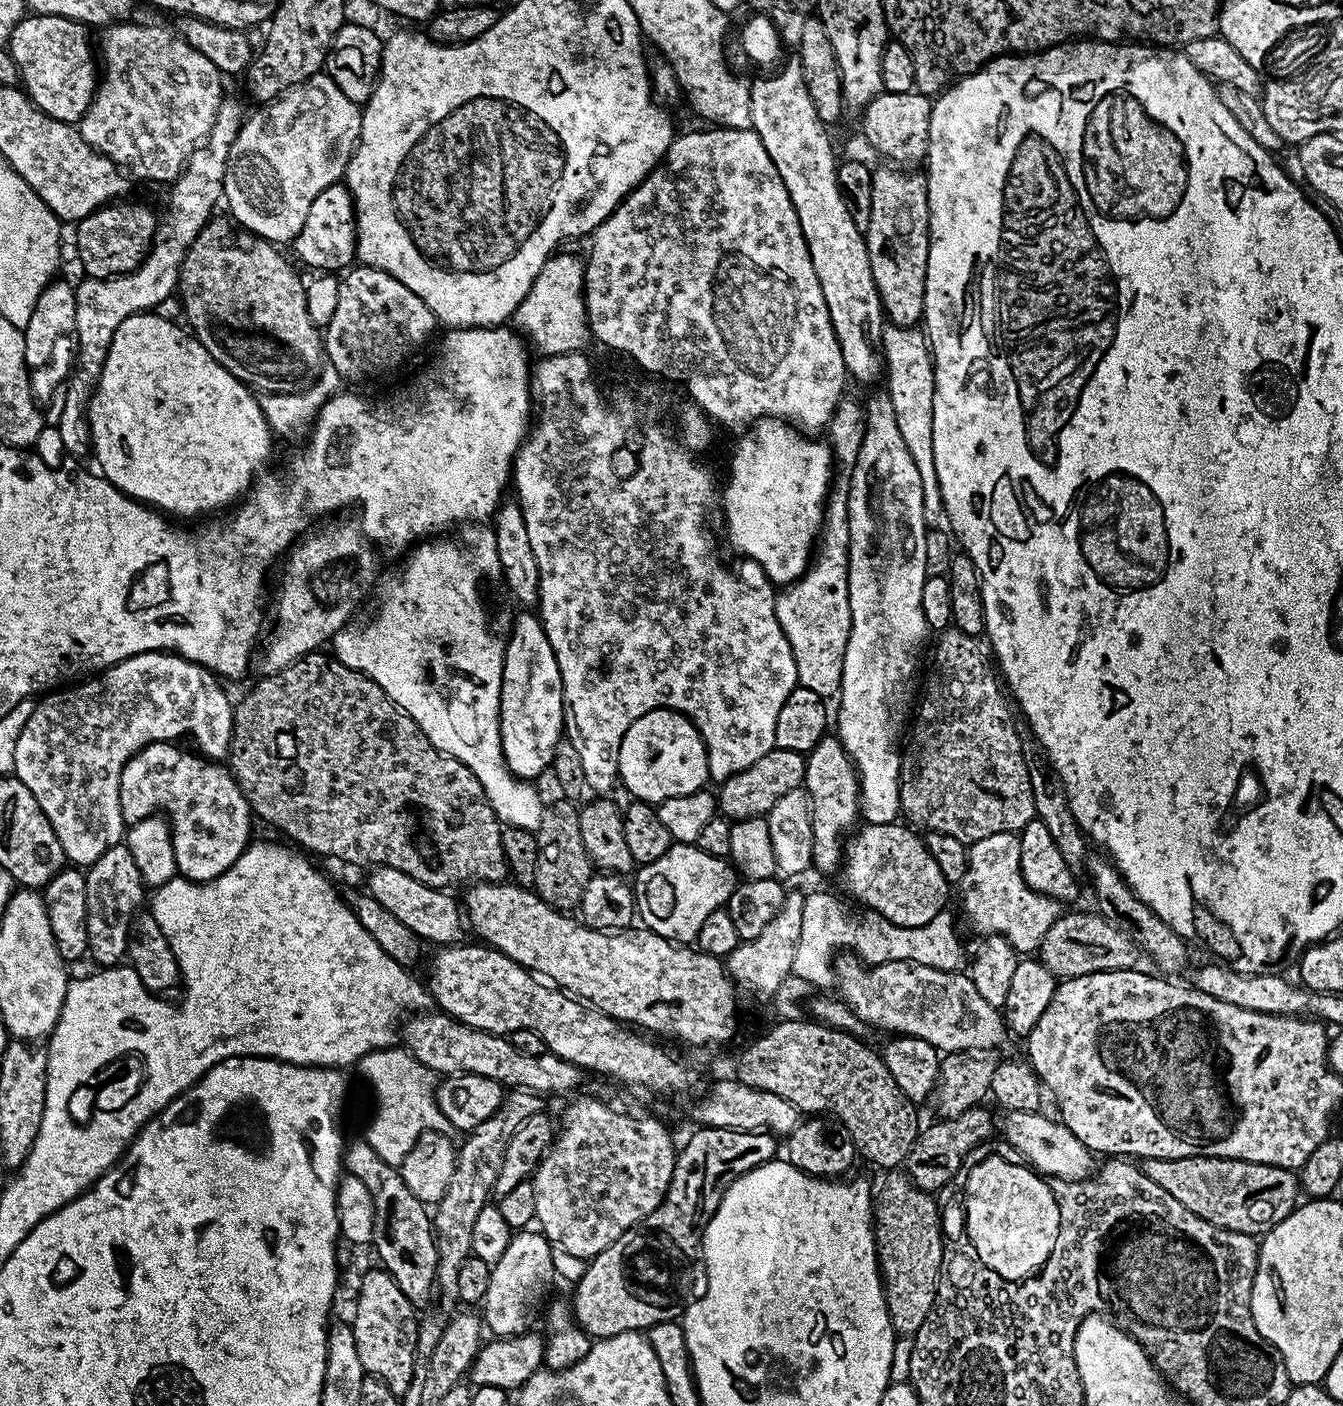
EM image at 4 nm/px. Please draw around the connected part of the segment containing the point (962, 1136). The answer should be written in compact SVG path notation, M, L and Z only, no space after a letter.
M977 1106L966 1110L966 1114L958 1114L958 1118L949 1120L937 1119L923 1129L917 1136L914 1146L910 1150L906 1161L908 1177L924 1192L939 1193L939 1188L944 1188L965 1167L970 1150L974 1150L977 1144L993 1139L994 1120L987 1112L987 1107Z

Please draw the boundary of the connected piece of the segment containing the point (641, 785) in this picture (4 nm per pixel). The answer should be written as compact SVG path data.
M669 708L650 710L632 723L618 750L618 766L619 779L633 792L631 795L653 806L666 798L699 792L710 780L708 751L700 731L687 716Z

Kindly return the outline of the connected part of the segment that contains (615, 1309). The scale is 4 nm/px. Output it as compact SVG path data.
M703 1126L695 1130L697 1132L679 1149L672 1181L658 1210L651 1212L635 1228L626 1230L626 1234L622 1234L618 1242L606 1246L602 1254L587 1261L585 1273L574 1284L576 1293L570 1296L572 1314L586 1335L603 1338L614 1334L640 1332L662 1322L679 1321L684 1315L686 1300L680 1297L676 1287L687 1282L688 1275L692 1272L692 1263L695 1260L697 1263L701 1255L704 1231L714 1210L718 1210L726 1190L739 1176L762 1166L777 1155L778 1140L771 1132L739 1132Z

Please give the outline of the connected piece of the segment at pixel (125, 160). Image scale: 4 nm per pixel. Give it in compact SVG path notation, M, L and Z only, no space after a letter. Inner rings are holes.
M121 22L103 29L104 41L98 44L102 57L102 79L97 83L96 97L90 102L78 127L82 138L95 152L110 158L133 177L171 182L179 178L184 164L191 158L192 152L208 139L216 122L220 101L226 96L220 85L222 73L216 69L214 62L210 62L210 58L198 54L194 46L185 42L175 27L128 23L132 22Z

